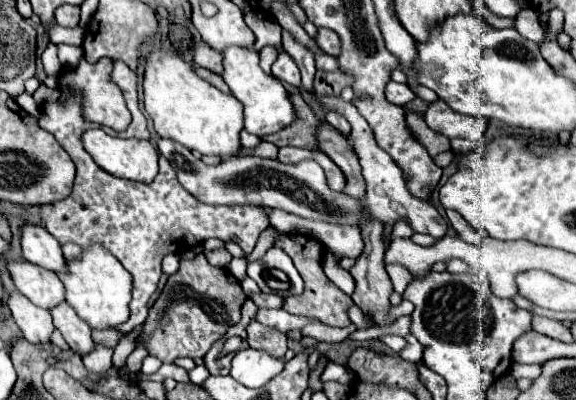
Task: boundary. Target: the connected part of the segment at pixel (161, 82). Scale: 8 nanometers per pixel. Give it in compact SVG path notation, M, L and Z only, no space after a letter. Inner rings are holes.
M152 51L148 55L144 73L144 109L152 117L160 137L174 139L190 151L226 159L238 155L242 149L240 131L244 129L244 105L232 93L222 93L200 79L192 65L178 53Z

